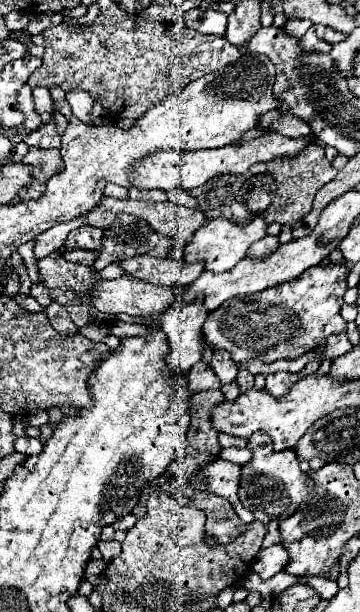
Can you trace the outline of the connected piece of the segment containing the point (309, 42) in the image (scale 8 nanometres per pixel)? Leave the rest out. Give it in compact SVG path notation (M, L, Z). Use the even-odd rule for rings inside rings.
M310 27L306 31L306 35L300 39L300 47L304 51L312 51L312 53L328 53L332 49L330 43L324 43L324 39L320 39L314 31L314 27Z

